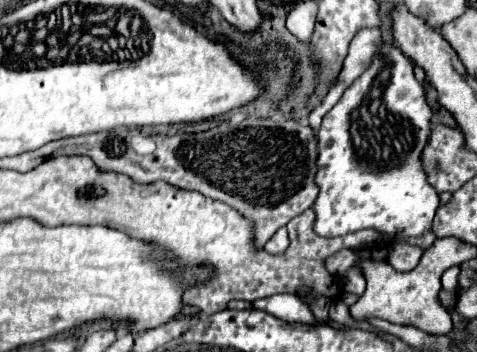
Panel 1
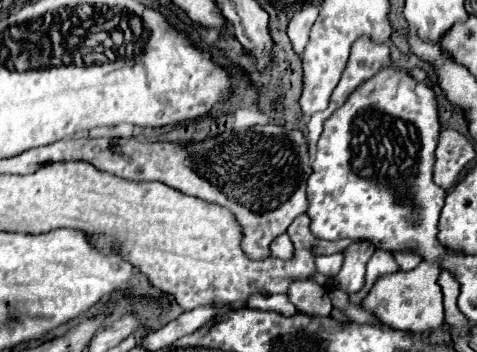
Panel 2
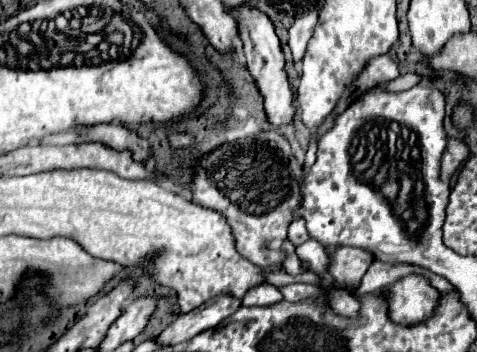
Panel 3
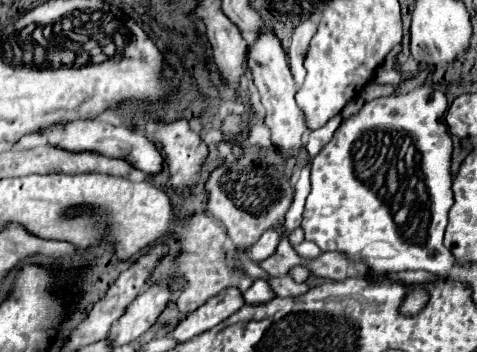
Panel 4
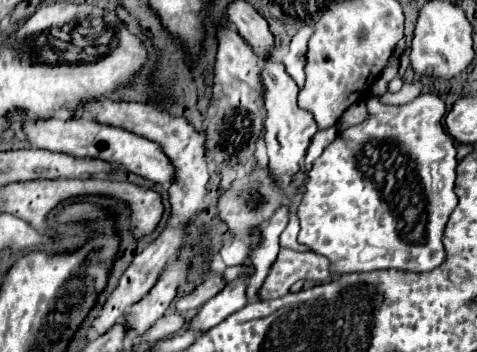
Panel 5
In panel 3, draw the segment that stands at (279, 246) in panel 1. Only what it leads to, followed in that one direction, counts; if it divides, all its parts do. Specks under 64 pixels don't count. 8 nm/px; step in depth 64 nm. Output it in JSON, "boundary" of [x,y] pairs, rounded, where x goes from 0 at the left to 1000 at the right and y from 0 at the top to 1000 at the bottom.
{"boundary":[[[604,676],[591,688],[587,705],[591,705],[591,716],[600,722],[600,733],[595,733],[595,744],[591,744],[591,750],[595,750],[595,767],[600,767],[604,778],[633,778],[637,767],[629,761],[629,733],[621,727],[621,705],[608,693]]]}

